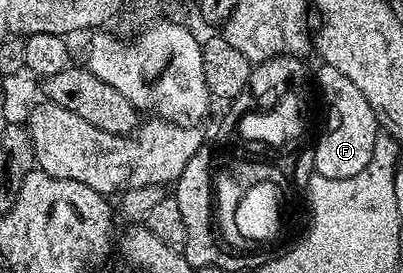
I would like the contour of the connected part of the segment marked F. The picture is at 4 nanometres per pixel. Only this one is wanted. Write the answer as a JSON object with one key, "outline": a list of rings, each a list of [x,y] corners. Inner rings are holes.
{"outline":[[[319,64],[317,68],[318,85],[322,88],[323,95],[330,100],[330,109],[338,118],[335,119],[334,126],[319,139],[318,146],[314,149],[312,169],[314,173],[328,179],[348,179],[359,171],[364,171],[364,167],[368,167],[368,159],[372,159],[372,151],[380,136],[378,116],[372,111],[368,99],[360,95],[360,87],[356,87],[352,79],[331,65]]]}

